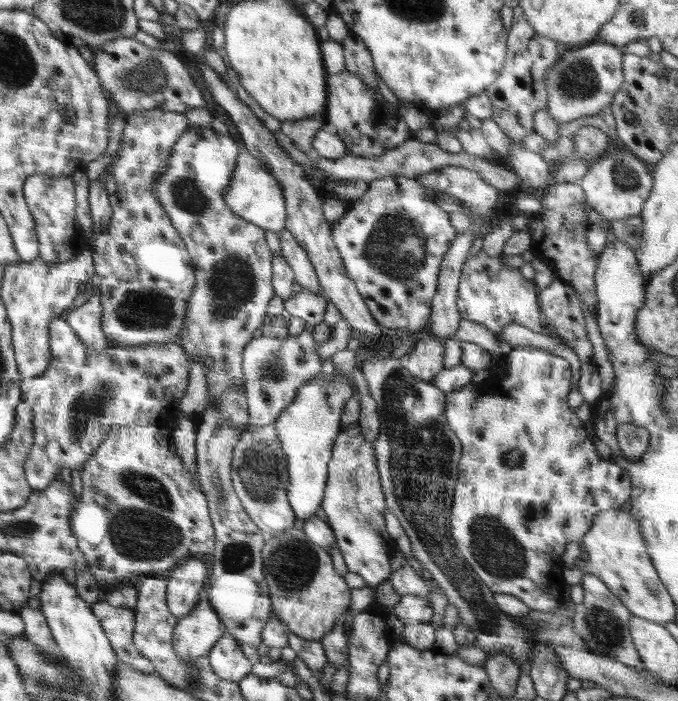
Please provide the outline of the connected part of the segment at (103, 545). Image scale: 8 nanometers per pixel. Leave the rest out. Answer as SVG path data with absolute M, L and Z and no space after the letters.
M120 425L110 428L106 440L80 470L80 478L81 500L71 510L70 530L100 587L118 580L168 577L176 566L196 554L212 554L216 540L208 500L186 472L177 454L173 431L168 426Z

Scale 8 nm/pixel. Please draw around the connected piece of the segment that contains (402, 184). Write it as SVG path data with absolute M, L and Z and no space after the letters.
M400 175L374 179L365 193L347 207L344 216L330 224L333 229L331 238L356 291L364 299L376 322L387 331L394 334L424 333L429 324L431 302L437 292L441 264L456 234L448 213L436 206L430 189L416 179Z

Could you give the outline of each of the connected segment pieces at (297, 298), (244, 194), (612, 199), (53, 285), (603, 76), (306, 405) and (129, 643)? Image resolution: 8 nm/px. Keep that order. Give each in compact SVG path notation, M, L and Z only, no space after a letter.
M303 289L300 292L293 293L284 301L284 309L291 316L299 316L302 320L305 320L306 329L310 331L316 324L322 323L328 302L329 299L322 293Z
M239 150L236 168L232 172L232 180L228 184L228 190L224 192L224 201L234 215L240 216L251 224L256 224L265 231L279 234L285 228L287 205L282 185L278 183L278 179L268 171L268 167L260 159L250 155L246 150Z
M624 147L611 149L597 158L591 164L590 170L580 179L587 204L608 221L639 216L652 190L653 182L653 172L647 168L644 161Z
M86 246L82 253L72 260L52 263L44 262L40 257L30 262L7 265L8 276L3 277L2 295L4 304L8 304L7 316L12 316L12 328L16 328L16 336L11 336L11 340L16 340L16 360L19 362L20 376L32 379L46 372L50 364L50 322L52 318L60 317L60 314L70 305L76 296L81 281L90 279L95 274L92 256L92 247Z
M594 40L578 50L561 50L560 58L554 67L548 69L544 77L544 86L548 94L547 112L552 120L562 126L577 118L588 118L598 114L613 101L616 91L624 81L624 68L622 68L623 51L613 44Z
M336 369L331 378L318 374L298 390L294 400L276 419L276 433L282 442L280 449L288 457L288 479L290 479L288 503L298 519L305 521L315 516L316 510L321 508L334 440L342 428L340 416L344 404L353 394L352 381L346 373Z
M98 601L96 604L92 604L91 609L100 621L118 661L147 673L155 672L150 660L142 656L134 646L134 609L114 608L106 601Z

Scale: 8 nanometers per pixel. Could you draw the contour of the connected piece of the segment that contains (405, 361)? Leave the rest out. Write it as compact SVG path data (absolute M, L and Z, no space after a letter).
M423 334L419 342L412 346L410 353L399 360L403 368L410 372L416 380L430 384L442 372L443 355L443 342Z

